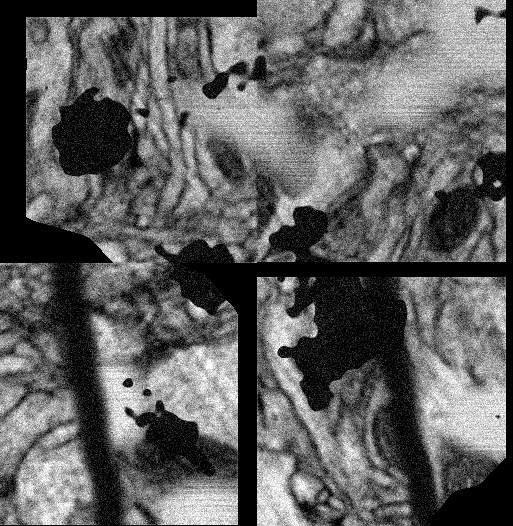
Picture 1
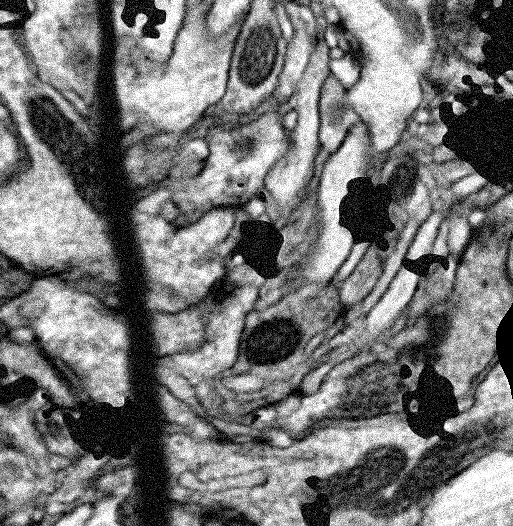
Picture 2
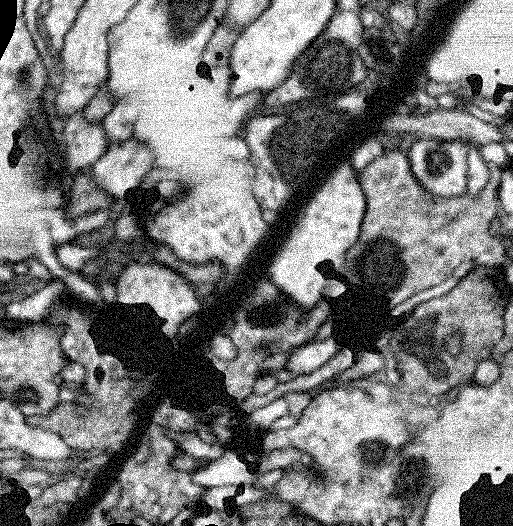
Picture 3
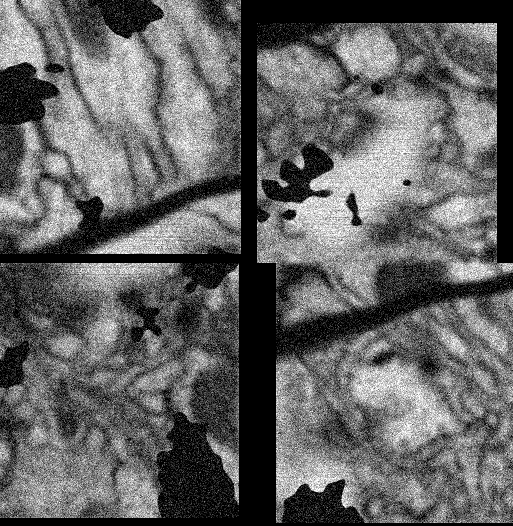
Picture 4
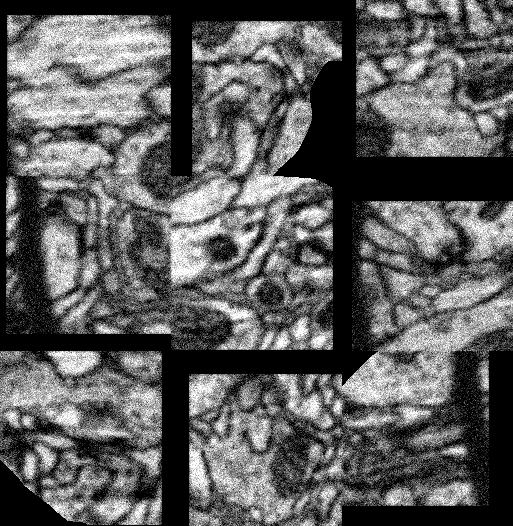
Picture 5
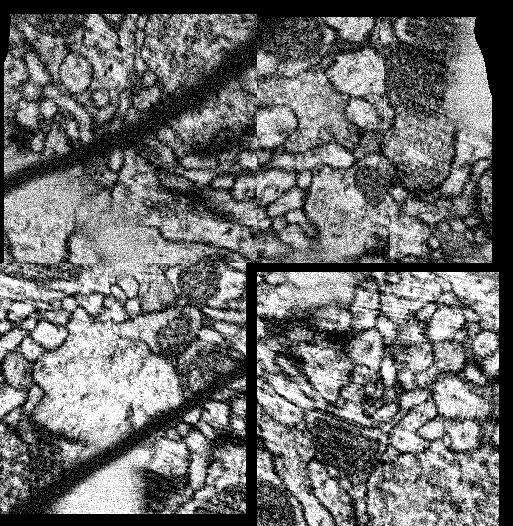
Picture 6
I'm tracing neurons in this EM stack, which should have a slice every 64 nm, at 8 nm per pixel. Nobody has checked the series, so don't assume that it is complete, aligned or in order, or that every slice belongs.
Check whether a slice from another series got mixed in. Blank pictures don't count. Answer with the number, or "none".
6

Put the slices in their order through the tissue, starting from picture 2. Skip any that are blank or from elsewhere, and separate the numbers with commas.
2, 1, 3, 4, 5

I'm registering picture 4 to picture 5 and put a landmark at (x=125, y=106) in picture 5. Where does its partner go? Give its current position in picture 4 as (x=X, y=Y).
(x=69, y=135)

